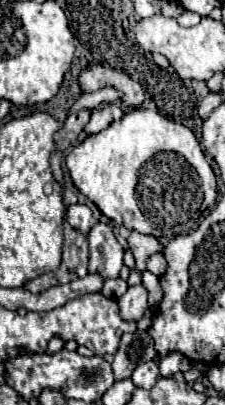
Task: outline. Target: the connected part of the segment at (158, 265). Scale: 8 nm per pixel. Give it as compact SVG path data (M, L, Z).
M156 253L148 259L148 270L161 277L167 269L167 262L163 253Z

